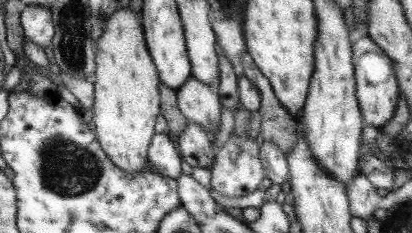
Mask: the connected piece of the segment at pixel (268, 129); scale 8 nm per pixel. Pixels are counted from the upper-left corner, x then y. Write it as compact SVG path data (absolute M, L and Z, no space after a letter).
M245 52L242 57L242 66L244 66L243 74L249 78L250 82L258 88L259 95L262 98L262 105L260 106L261 118L261 134L263 134L264 142L271 142L277 144L282 152L287 156L290 152L289 148L295 146L297 142L297 123L295 123L295 115L291 115L287 109L283 109L283 105L275 97L273 88L271 87L268 78L257 68L249 53Z

